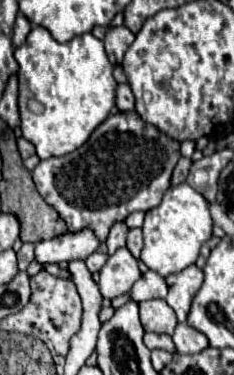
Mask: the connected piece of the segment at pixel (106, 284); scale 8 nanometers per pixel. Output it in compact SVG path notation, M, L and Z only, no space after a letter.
M121 248L113 256L107 258L99 276L101 276L99 280L101 296L107 300L113 300L121 294L129 294L131 286L139 280L141 272L131 252L127 248Z

